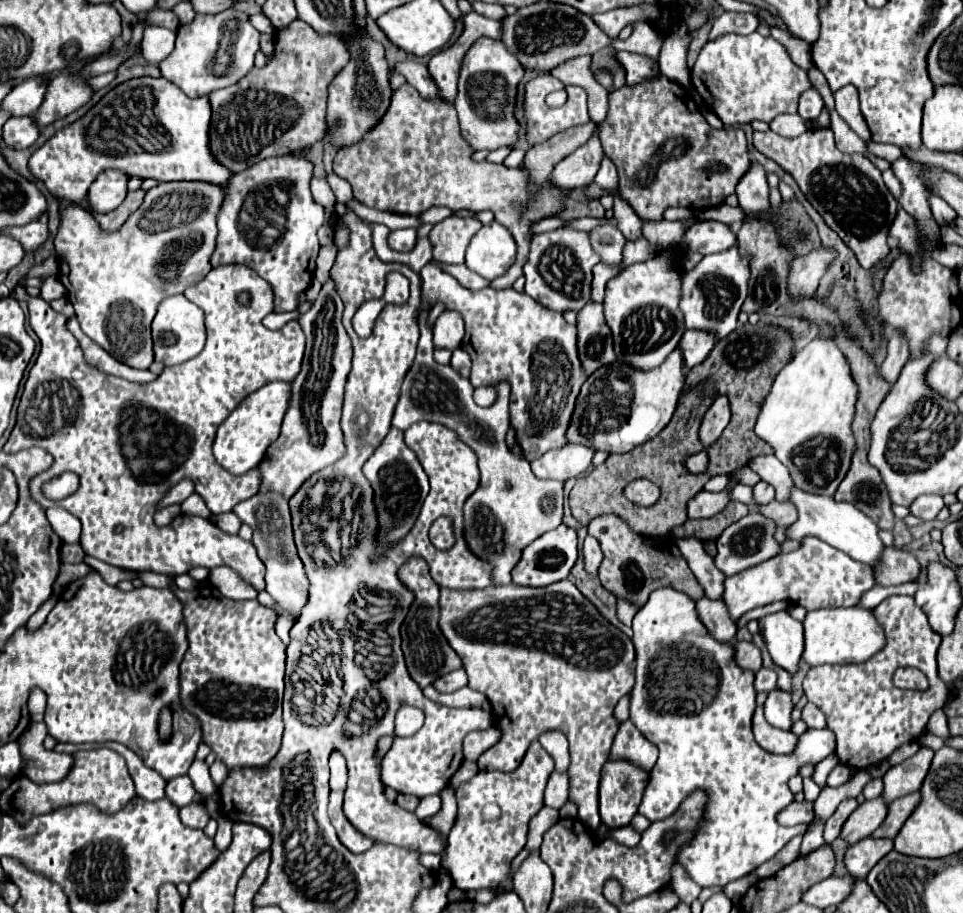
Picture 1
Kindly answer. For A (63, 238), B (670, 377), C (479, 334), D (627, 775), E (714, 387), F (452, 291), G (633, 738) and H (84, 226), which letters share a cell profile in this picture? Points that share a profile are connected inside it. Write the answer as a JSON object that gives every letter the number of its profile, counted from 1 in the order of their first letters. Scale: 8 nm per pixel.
{"A":1,"B":2,"C":3,"D":4,"E":5,"F":3,"G":6,"H":1}

